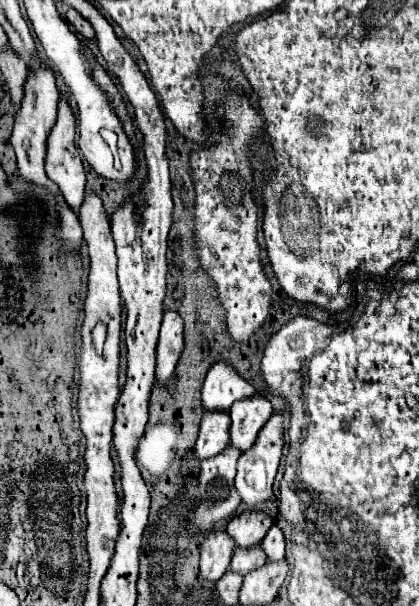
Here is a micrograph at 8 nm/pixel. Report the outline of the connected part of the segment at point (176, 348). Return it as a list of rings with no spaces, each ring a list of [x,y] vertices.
[[[166,312],[162,318],[158,352],[156,352],[156,380],[158,382],[166,382],[174,374],[178,356],[184,348],[182,332],[184,332],[184,324],[182,324],[180,314]]]

